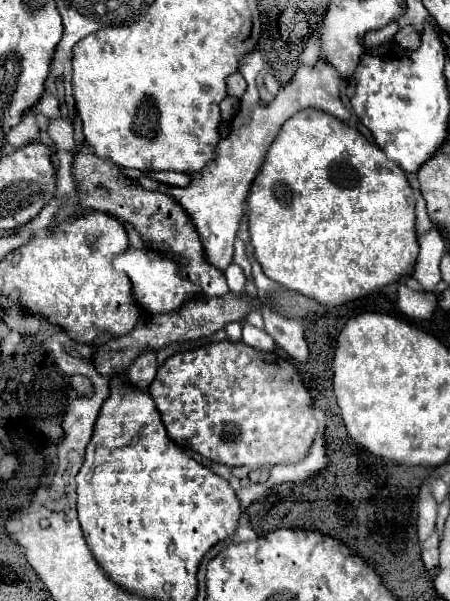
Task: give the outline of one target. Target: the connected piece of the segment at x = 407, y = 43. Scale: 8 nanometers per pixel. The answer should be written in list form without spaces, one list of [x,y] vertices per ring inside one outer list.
[[[403,26],[403,28],[395,34],[395,42],[397,42],[401,48],[411,50],[411,46],[419,46],[421,34],[419,34],[413,26]]]

